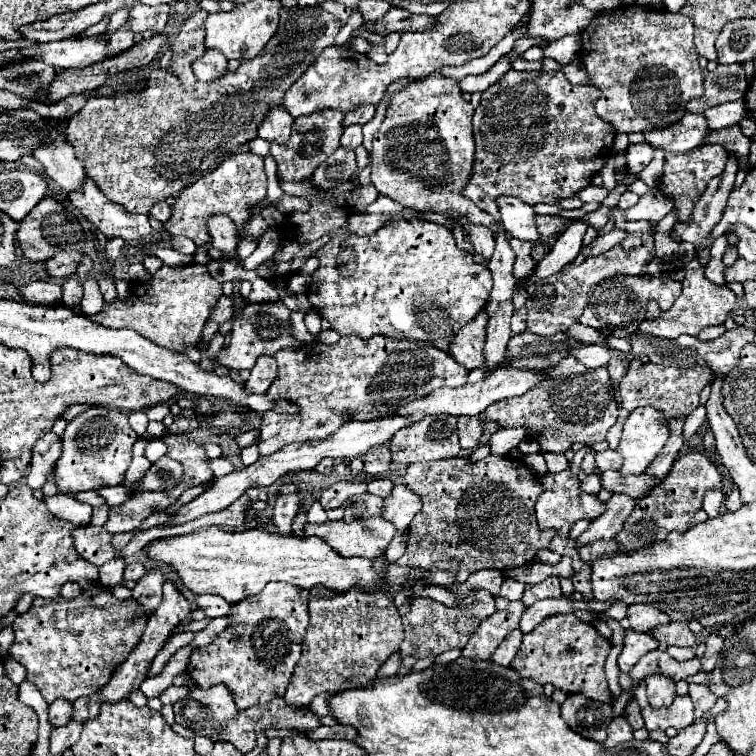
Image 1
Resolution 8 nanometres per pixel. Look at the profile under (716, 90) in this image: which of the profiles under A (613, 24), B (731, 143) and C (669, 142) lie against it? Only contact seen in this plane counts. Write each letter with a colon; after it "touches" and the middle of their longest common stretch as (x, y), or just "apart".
A: touches (697, 96)
B: apart
C: touches (694, 112)

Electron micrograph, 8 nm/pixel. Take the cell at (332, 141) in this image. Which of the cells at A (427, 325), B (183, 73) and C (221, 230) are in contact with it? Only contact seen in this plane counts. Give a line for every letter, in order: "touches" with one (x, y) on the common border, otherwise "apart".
A: touches (294, 181)
B: apart
C: apart

